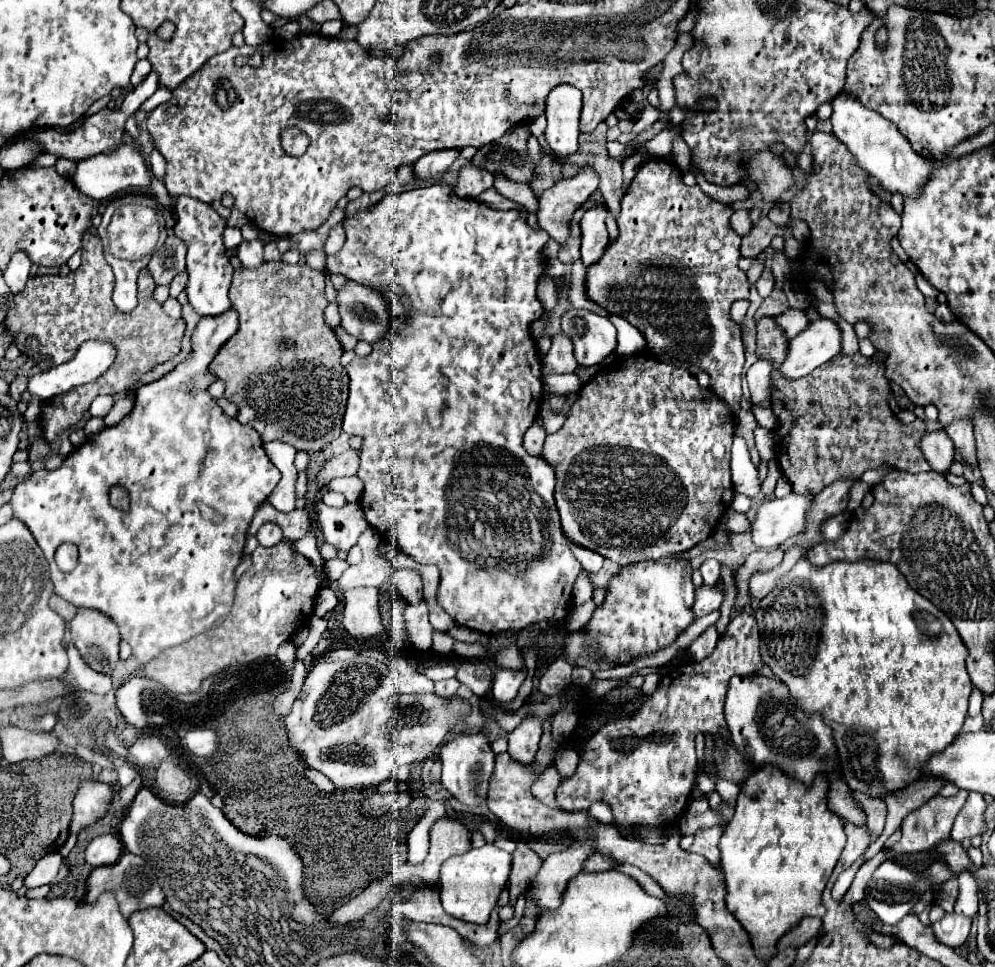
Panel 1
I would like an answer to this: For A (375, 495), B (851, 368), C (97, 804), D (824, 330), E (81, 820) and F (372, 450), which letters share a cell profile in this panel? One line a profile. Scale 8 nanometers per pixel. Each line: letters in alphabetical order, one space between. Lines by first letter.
A F
B
C E
D

